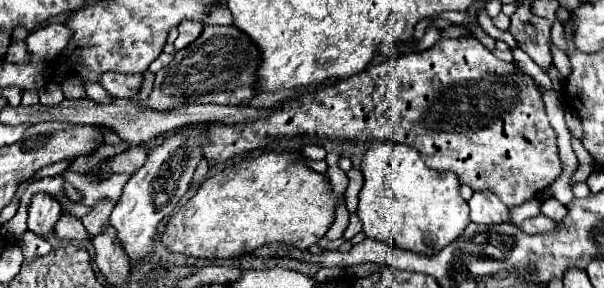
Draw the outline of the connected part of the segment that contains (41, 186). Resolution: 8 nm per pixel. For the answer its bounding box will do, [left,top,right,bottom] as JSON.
[20,174,66,208]

